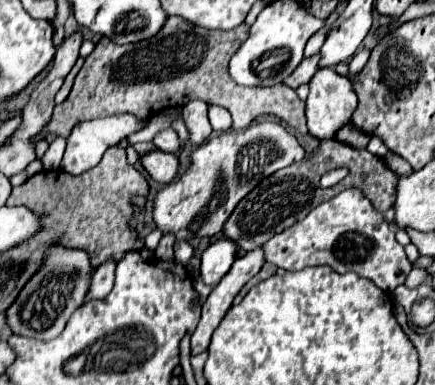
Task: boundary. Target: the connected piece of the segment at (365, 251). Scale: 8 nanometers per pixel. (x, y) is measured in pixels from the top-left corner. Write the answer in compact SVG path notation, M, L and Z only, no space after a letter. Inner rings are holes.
M347 189L321 203L303 221L297 221L297 225L271 237L263 249L265 259L285 271L299 271L307 265L329 265L337 273L353 271L387 293L401 285L411 271L403 245L395 241L395 231L389 229L385 217L371 207L359 189Z

